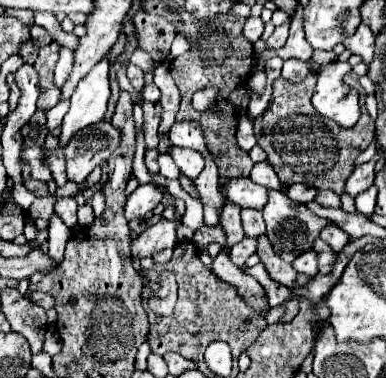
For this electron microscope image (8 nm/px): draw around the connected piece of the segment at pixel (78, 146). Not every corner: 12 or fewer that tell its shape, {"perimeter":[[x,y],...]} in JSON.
{"perimeter":[[109,120],[79,130],[63,150],[69,180],[85,180],[119,146]]}

